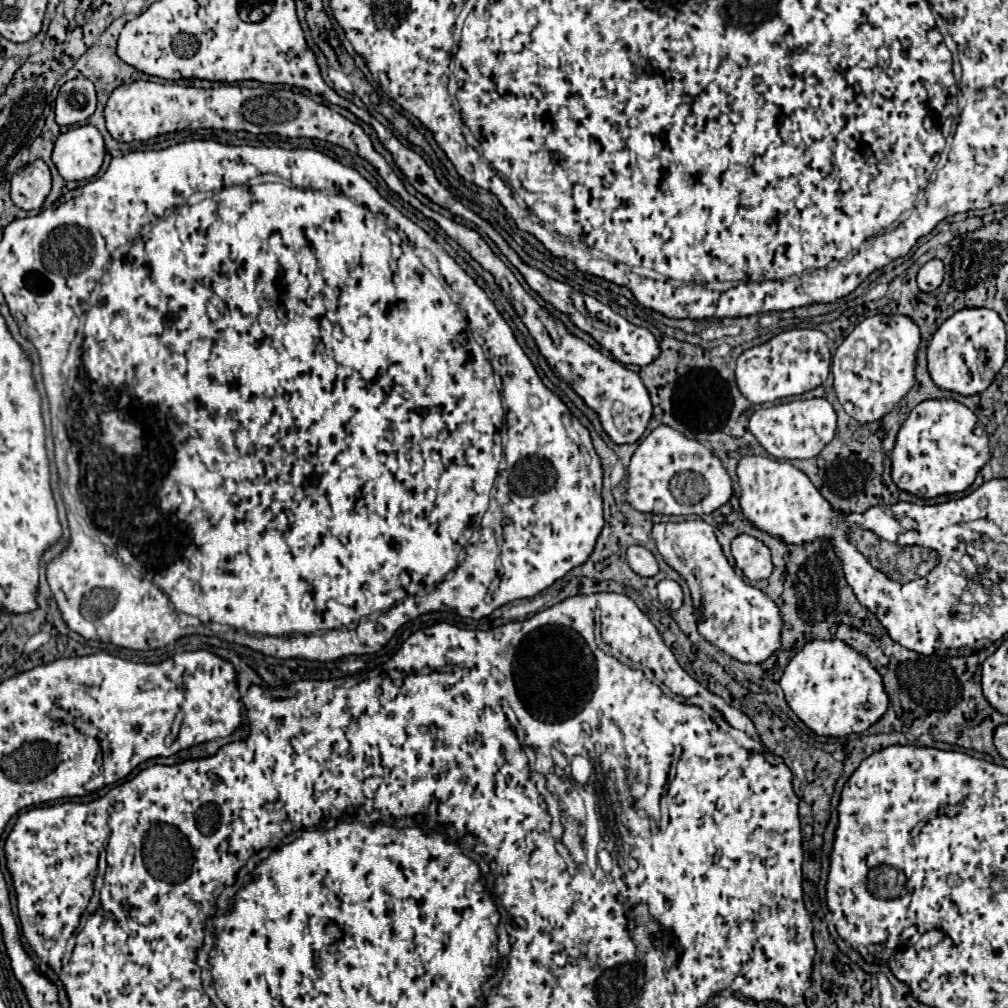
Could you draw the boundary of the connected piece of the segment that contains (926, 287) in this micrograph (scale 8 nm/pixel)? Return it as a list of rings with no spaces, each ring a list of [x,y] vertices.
[[[930,260],[918,270],[918,288],[922,292],[936,290],[944,280],[944,262],[942,260]]]

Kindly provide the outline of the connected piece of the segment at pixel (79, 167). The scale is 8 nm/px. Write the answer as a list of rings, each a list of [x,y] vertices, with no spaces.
[[[78,126],[58,136],[52,162],[64,180],[88,180],[98,174],[104,160],[104,140],[92,126]]]

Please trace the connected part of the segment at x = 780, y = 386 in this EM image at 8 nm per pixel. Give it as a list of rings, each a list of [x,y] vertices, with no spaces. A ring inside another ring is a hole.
[[[788,330],[740,354],[736,364],[736,384],[752,404],[768,404],[778,398],[800,396],[812,388],[818,388],[828,378],[828,372],[828,336],[820,330]]]

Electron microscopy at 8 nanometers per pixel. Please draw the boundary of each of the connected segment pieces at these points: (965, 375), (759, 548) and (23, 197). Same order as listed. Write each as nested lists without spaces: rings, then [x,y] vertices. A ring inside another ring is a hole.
[[[964,308],[948,318],[928,344],[928,372],[936,386],[964,396],[984,392],[1006,360],[1006,330],[1002,318],[988,308]]]
[[[738,536],[732,542],[732,554],[736,566],[748,580],[762,580],[772,574],[772,560],[770,550],[752,536]]]
[[[42,160],[26,164],[12,178],[14,204],[22,210],[38,210],[50,192],[50,170]]]

